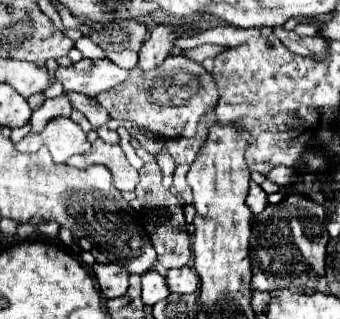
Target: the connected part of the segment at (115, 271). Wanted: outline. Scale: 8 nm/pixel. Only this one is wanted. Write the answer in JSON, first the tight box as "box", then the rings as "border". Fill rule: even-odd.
{"box":[92,263,130,299],"border":[[[94,263],[92,271],[94,271],[98,285],[100,285],[100,291],[106,299],[122,297],[126,293],[130,273],[122,265],[118,265],[118,263],[108,263],[108,265]]]}

